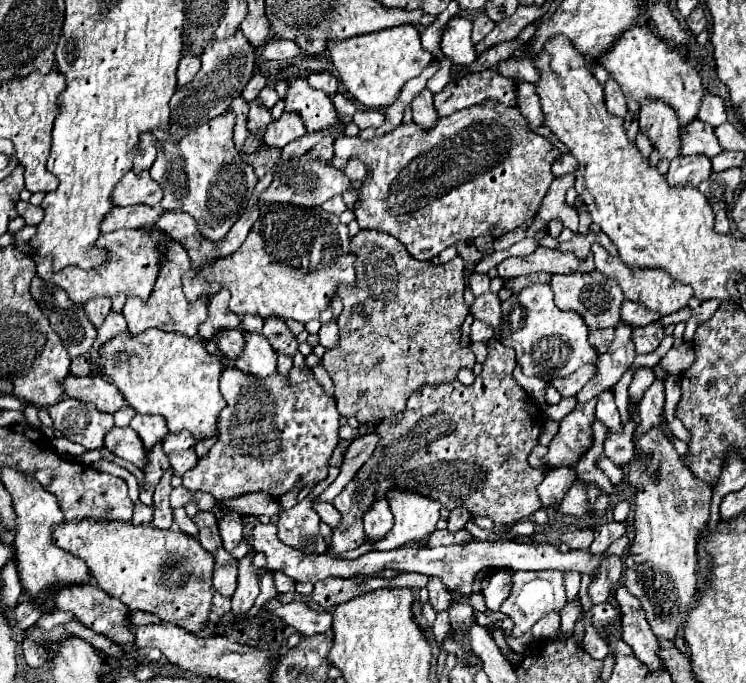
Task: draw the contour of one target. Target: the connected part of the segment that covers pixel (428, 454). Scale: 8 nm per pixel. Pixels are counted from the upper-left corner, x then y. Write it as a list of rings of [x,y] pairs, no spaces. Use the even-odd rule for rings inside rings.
[[[498,339],[488,341],[488,357],[484,361],[482,373],[476,377],[474,385],[466,387],[460,381],[420,387],[408,401],[406,409],[392,419],[378,423],[376,433],[380,443],[374,455],[362,465],[354,479],[342,489],[342,493],[332,501],[332,505],[342,515],[340,525],[332,535],[332,553],[340,555],[360,547],[366,541],[362,529],[364,511],[378,497],[386,497],[390,487],[408,487],[420,491],[422,495],[438,499],[450,511],[456,507],[468,507],[474,517],[490,517],[496,525],[514,525],[522,519],[528,519],[542,507],[542,501],[536,493],[536,487],[542,483],[544,473],[528,465],[530,451],[538,445],[540,427],[542,427],[542,409],[528,397],[528,393],[512,377],[516,367],[514,351],[502,345]]]

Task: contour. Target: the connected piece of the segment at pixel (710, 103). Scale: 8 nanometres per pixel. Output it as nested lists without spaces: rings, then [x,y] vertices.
[[[704,93],[704,99],[702,99],[700,111],[698,111],[698,119],[706,121],[706,123],[710,123],[714,127],[724,123],[726,121],[726,109],[724,109],[722,99],[718,95]]]

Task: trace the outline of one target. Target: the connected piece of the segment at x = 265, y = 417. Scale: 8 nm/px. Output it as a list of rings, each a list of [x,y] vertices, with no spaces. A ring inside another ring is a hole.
[[[226,365],[220,375],[220,391],[224,395],[226,407],[218,417],[218,441],[212,445],[208,455],[184,475],[182,485],[186,489],[210,493],[218,501],[250,491],[266,491],[272,497],[280,497],[288,493],[298,481],[320,483],[326,479],[328,459],[338,445],[340,413],[336,409],[334,395],[328,395],[322,389],[308,365],[302,369],[292,367],[288,375],[280,375],[276,371],[264,379],[242,373],[234,365]]]

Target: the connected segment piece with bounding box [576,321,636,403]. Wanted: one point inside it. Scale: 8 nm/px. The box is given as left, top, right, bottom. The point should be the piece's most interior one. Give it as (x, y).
(610, 367)

